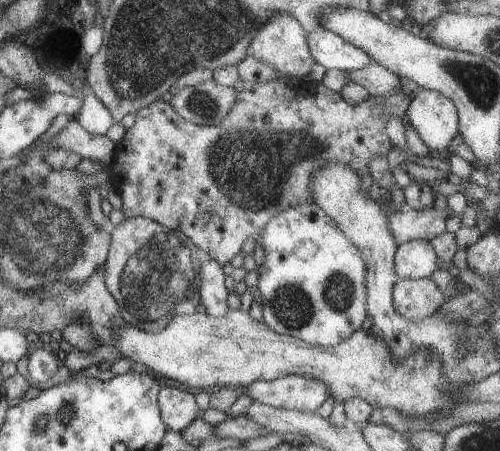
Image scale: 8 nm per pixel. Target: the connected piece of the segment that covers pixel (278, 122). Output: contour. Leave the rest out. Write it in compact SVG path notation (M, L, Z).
M238 80L233 86L235 90L235 101L229 108L229 111L216 124L195 125L190 121L184 120L169 105L167 98L158 98L152 101L148 106L142 107L135 113L135 121L131 128L125 130L125 134L118 144L118 152L116 152L116 161L112 161L108 168L112 170L112 184L116 184L116 174L118 174L118 190L121 196L121 211L124 218L144 217L152 219L154 222L169 228L170 230L181 231L185 237L188 237L203 255L212 257L221 267L228 264L236 254L240 253L240 246L246 238L250 237L254 240L254 245L259 244L259 236L263 231L264 225L270 218L274 217L281 210L289 206L296 206L303 202L312 202L309 186L311 185L311 174L320 167L327 165L330 161L340 161L349 166L360 177L369 172L368 162L374 154L386 155L391 148L391 143L384 131L384 124L393 115L394 118L405 120L403 115L407 109L407 105L412 97L397 89L393 94L386 96L369 96L360 102L360 104L350 104L346 102L341 94L328 90L321 82L314 84L312 90L304 90L304 88L291 88L278 81L264 82L246 82Z

